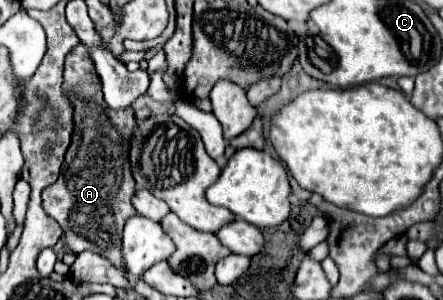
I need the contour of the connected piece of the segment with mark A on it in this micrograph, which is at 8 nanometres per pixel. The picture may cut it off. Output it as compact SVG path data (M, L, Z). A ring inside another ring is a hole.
M79 43L65 58L64 92L76 94L70 98L74 102L74 136L72 136L72 144L66 152L64 166L60 170L60 178L42 192L42 208L46 210L48 216L52 216L62 226L66 242L74 254L92 250L122 268L122 258L120 258L122 228L124 228L124 222L136 214L136 210L130 202L130 198L134 194L134 178L132 178L132 172L128 166L130 160L126 156L130 128L134 128L136 120L134 120L132 108L126 108L126 112L110 112L110 108L106 108L106 102L102 100L102 84L96 76L88 48L82 43Z

